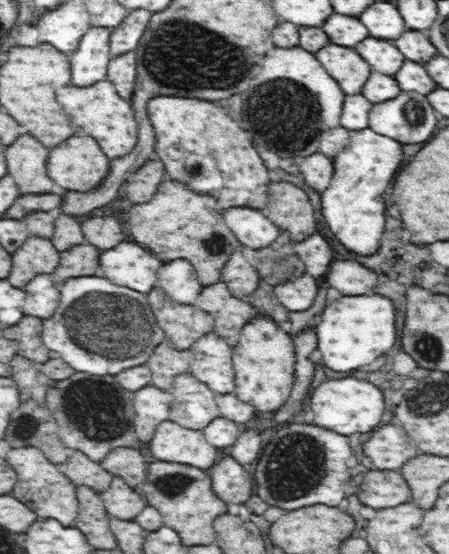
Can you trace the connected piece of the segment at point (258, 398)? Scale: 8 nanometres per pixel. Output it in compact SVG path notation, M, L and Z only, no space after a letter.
M257 317L246 323L232 348L235 394L238 400L253 406L257 411L277 411L290 396L295 377L295 346L293 337L281 330L270 317Z

